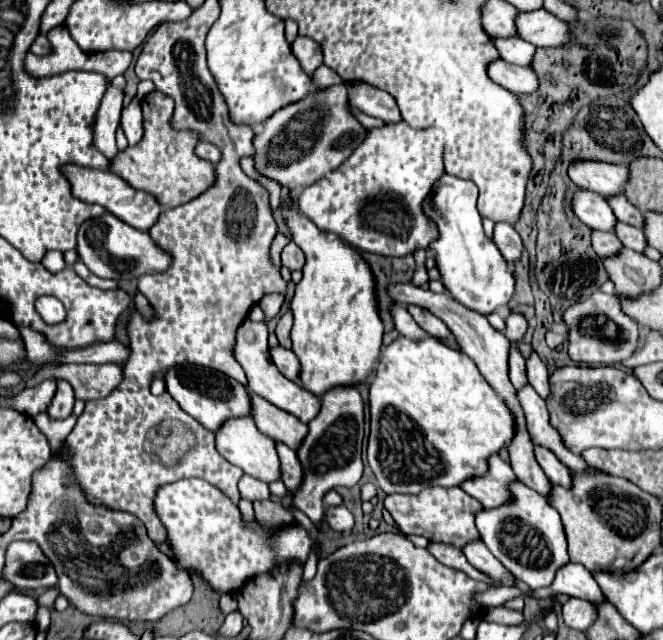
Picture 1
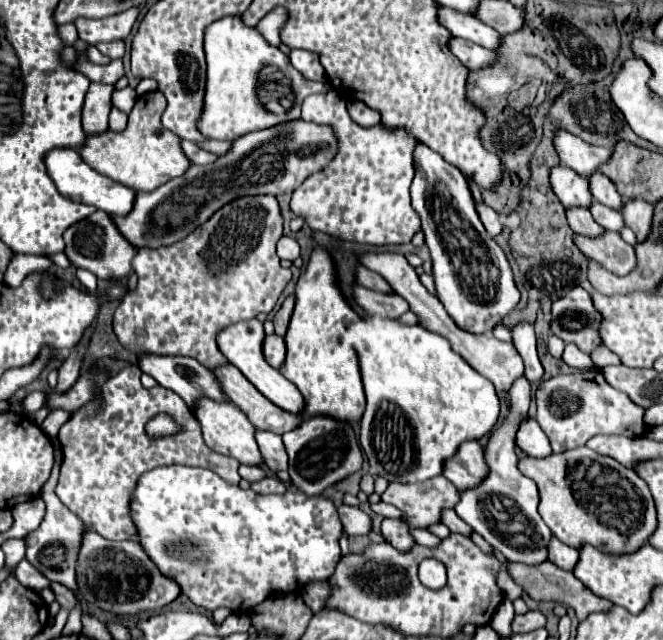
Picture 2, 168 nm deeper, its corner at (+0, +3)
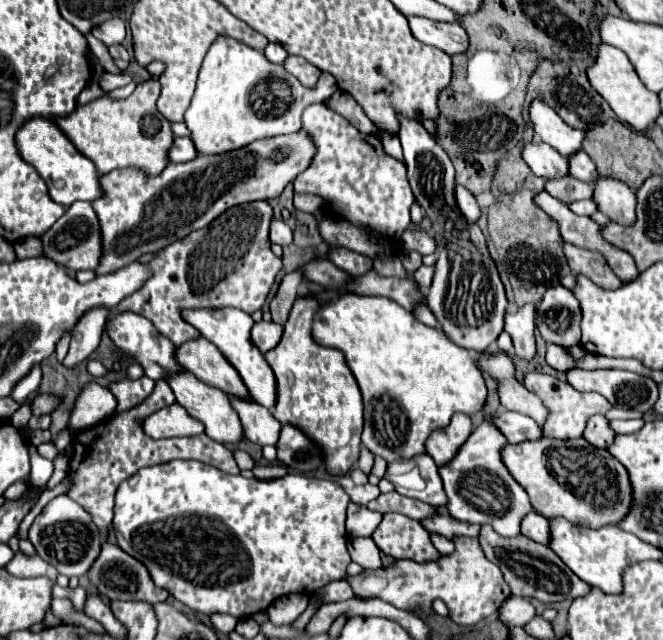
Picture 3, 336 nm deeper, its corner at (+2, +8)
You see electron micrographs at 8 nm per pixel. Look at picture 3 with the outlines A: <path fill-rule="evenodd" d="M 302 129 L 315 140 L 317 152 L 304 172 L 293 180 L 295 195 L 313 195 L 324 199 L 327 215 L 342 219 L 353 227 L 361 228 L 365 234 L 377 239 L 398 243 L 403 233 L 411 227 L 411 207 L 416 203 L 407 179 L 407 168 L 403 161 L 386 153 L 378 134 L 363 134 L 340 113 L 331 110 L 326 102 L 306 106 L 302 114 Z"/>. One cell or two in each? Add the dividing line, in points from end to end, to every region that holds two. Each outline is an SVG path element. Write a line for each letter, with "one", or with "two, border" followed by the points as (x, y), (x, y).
A: one

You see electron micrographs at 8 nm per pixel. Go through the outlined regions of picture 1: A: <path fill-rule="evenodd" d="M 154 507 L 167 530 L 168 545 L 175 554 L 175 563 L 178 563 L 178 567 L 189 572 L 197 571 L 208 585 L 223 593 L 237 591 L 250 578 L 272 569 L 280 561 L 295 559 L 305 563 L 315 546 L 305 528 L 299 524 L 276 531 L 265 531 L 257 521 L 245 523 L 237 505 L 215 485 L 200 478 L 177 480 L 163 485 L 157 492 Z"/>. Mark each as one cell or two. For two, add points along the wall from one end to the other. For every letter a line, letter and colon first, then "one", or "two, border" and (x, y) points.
A: one

